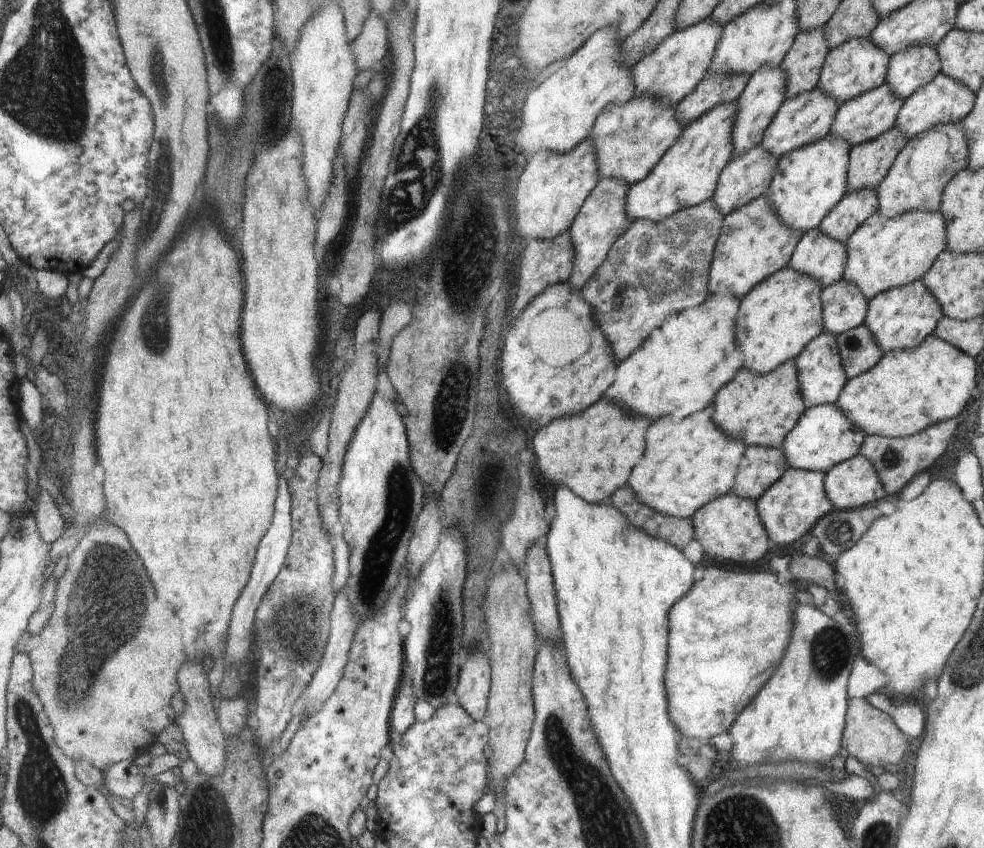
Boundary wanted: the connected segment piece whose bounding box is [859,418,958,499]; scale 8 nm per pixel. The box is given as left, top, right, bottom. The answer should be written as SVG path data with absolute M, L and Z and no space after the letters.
M951 418L947 421L940 421L924 429L921 433L909 437L888 438L884 435L867 435L859 454L868 457L872 464L876 466L887 499L892 499L894 498L894 492L898 492L900 488L905 488L910 480L914 480L916 474L930 468L944 454L944 450L948 448L956 428L958 428L956 418Z

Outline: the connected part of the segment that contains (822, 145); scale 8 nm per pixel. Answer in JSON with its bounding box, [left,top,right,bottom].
[764,133,850,234]

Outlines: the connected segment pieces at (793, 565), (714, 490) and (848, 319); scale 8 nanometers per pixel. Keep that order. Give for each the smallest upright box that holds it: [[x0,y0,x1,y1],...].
[[789,555,836,595],[627,406,748,519],[821,278,869,337]]

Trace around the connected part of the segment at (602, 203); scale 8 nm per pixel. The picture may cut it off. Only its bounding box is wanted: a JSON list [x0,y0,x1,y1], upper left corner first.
[568,177,634,290]

